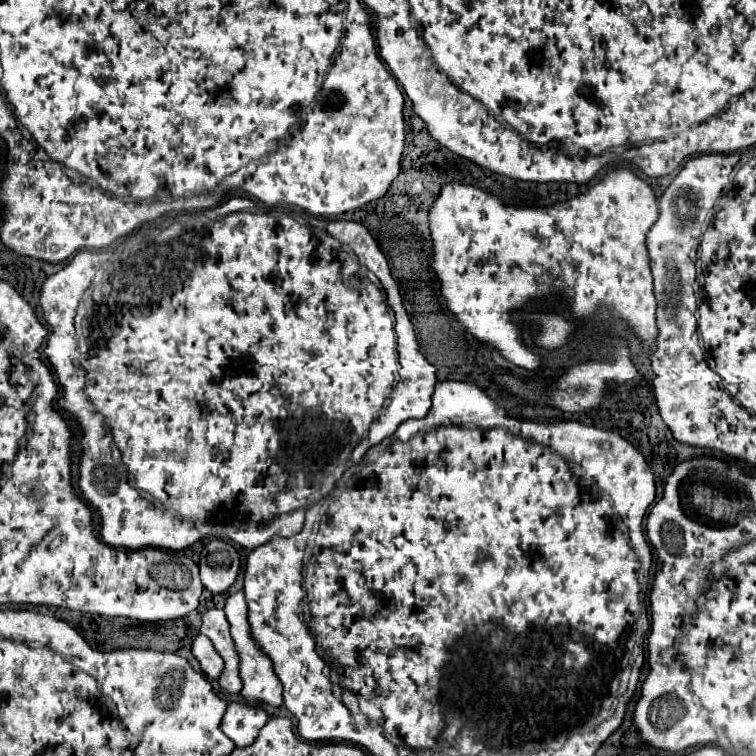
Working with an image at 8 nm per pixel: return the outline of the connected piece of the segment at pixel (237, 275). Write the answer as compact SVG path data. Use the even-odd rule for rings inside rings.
M235 196L217 208L217 212L223 216L219 220L209 220L201 212L193 212L193 214L181 214L175 218L165 218L165 222L147 224L141 230L137 230L133 236L121 238L117 244L111 246L111 250L78 252L67 264L67 268L49 276L43 284L41 308L43 308L43 316L47 320L47 324L49 324L49 338L47 338L43 354L55 368L59 384L63 389L59 408L69 412L81 424L83 434L81 434L81 460L79 460L79 488L81 488L81 494L87 500L87 504L91 504L101 514L99 534L109 546L127 548L127 550L159 546L159 548L169 548L169 550L181 552L189 548L191 544L195 544L195 540L203 538L203 532L195 528L195 520L209 520L209 518L215 518L215 522L219 522L219 524L233 522L233 526L229 526L229 538L233 538L235 542L239 542L241 546L245 546L249 550L269 542L277 534L293 536L303 528L305 510L309 506L313 506L315 502L319 502L321 496L325 496L327 492L333 490L335 482L341 478L341 472L347 468L349 458L351 458L351 464L357 464L359 458L371 446L375 446L383 438L391 436L401 422L405 422L409 418L423 418L431 408L431 394L433 394L433 388L437 382L435 368L419 352L414 326L403 306L403 296L401 296L399 284L395 282L385 254L379 250L379 246L373 240L373 236L369 234L369 230L357 222L325 220L325 218L317 218L311 214L305 216L305 222L309 222L309 226L307 226L307 224L295 222L287 214L277 214L277 218L275 218L265 212L261 212L261 214L243 212L243 210L253 210L253 208L255 208L255 204L249 198ZM101 264L103 264L103 284L91 294L91 298L89 298L91 302L85 302L83 314L79 314L79 324L77 324L79 340L75 340L73 318L77 314L79 300L81 300L83 292L91 286L95 272L101 268ZM78 346L81 350L83 369L81 366L77 366L77 358L80 356L77 351ZM143 494L151 494L153 498L161 500L163 506L153 506L153 502L149 502Z

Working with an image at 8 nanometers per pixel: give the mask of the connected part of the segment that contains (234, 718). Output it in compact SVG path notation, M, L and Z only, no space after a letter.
M231 702L227 706L225 718L221 720L221 730L235 742L237 748L245 748L255 742L259 730L265 726L267 720L269 716L263 708Z

